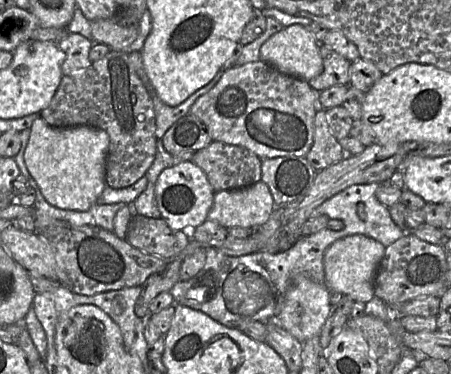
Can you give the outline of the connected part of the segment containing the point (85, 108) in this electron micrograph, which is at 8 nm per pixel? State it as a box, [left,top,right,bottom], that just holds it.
[40,50,156,189]

